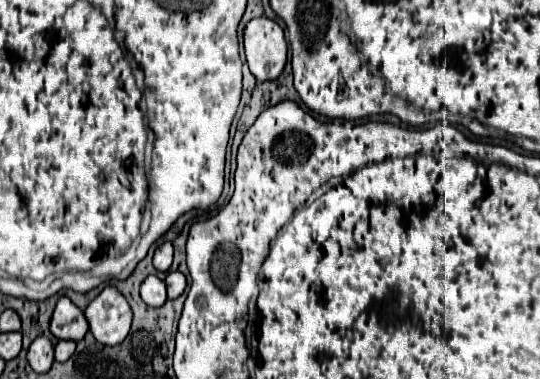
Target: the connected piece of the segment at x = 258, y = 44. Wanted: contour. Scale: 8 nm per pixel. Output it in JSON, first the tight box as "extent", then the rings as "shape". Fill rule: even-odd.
{"extent":[244,18,286,82],"shape":[[[254,18],[244,32],[244,48],[256,82],[276,80],[286,66],[284,30],[270,18]]]}

